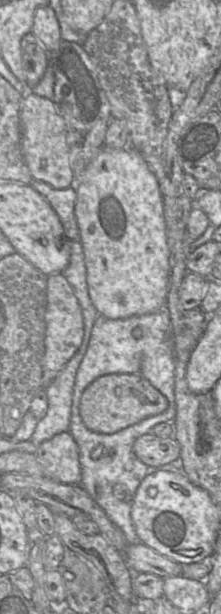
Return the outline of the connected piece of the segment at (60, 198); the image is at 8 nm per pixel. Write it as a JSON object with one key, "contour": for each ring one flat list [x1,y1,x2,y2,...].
{"contour":[[33,179,30,185,39,192,57,213,66,237,72,241,80,242,80,230,75,216,77,194,71,186,57,189,46,182]]}

